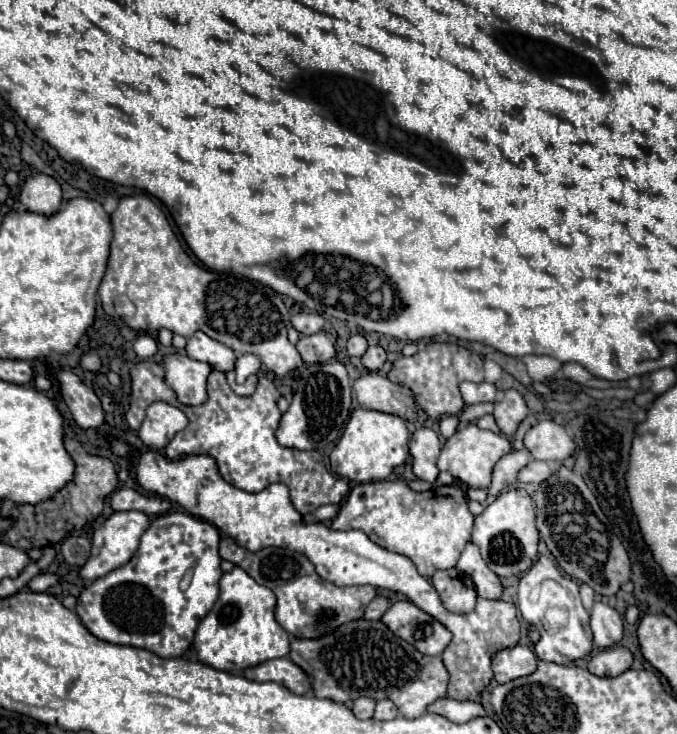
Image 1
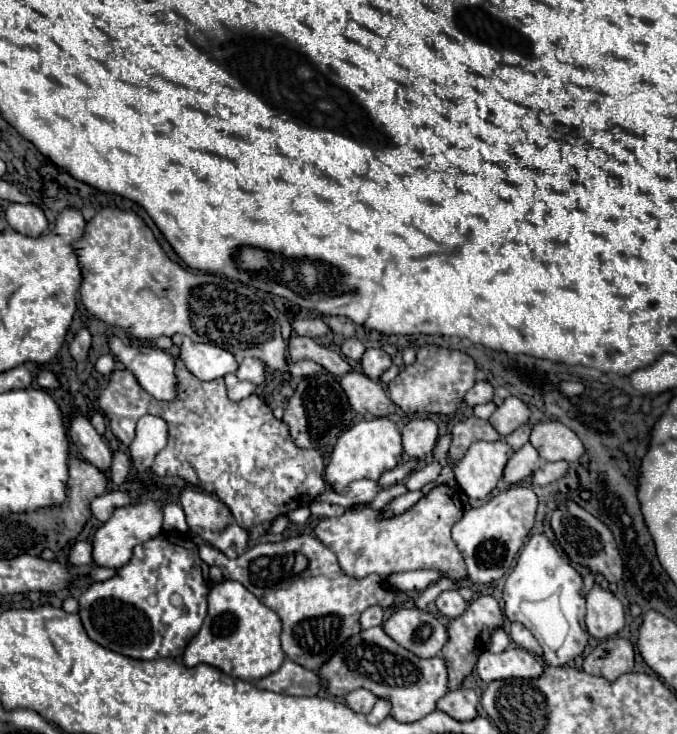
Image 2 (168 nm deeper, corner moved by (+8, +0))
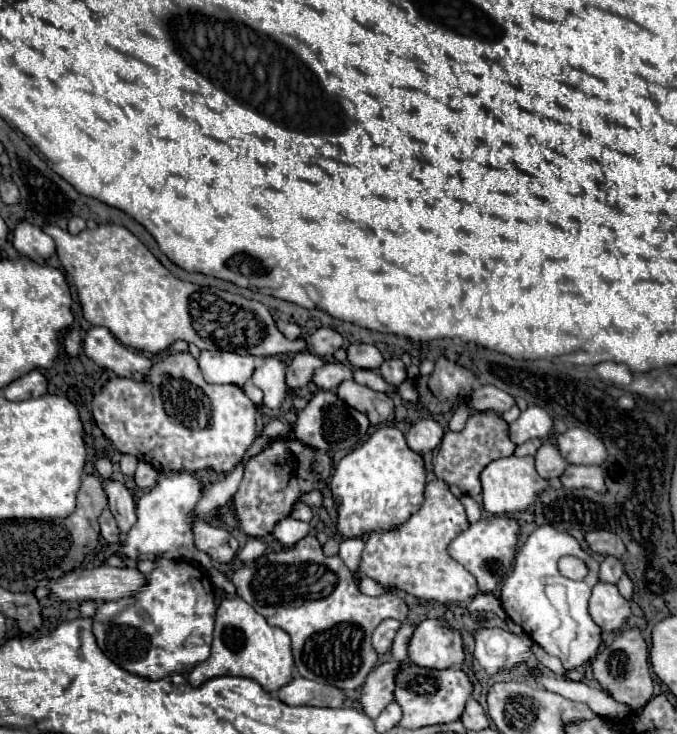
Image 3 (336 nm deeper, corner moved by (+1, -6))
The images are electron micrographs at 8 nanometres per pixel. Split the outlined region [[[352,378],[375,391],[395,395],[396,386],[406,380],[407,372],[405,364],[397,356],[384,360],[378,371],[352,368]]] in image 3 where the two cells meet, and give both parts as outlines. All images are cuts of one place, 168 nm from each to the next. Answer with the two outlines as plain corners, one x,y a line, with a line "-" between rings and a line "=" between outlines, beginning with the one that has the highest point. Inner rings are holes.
398,356
384,360
377,372
389,385
398,386
407,378
405,364
=
352,368
352,378
355,382
371,387
375,391
395,395
396,386
385,382
376,370

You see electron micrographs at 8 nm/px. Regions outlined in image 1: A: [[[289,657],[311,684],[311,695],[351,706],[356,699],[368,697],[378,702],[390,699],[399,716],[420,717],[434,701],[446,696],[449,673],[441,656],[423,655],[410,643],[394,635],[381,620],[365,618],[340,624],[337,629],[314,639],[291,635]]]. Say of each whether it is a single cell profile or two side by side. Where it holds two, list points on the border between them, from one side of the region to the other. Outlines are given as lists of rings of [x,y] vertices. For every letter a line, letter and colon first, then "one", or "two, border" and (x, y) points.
A: one

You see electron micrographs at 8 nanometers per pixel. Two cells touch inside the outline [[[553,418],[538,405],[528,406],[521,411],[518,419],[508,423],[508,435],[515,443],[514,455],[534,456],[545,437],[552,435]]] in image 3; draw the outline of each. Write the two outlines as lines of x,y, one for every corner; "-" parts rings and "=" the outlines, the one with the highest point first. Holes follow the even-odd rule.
538,405
528,406
518,419
508,423
508,435
515,445
521,445
534,438
547,440
552,435
553,418
=
539,438
531,439
526,443
521,445
517,445
514,451
514,455
518,457
525,457
525,456
534,456
537,452
537,449
541,447
543,440
539,440

